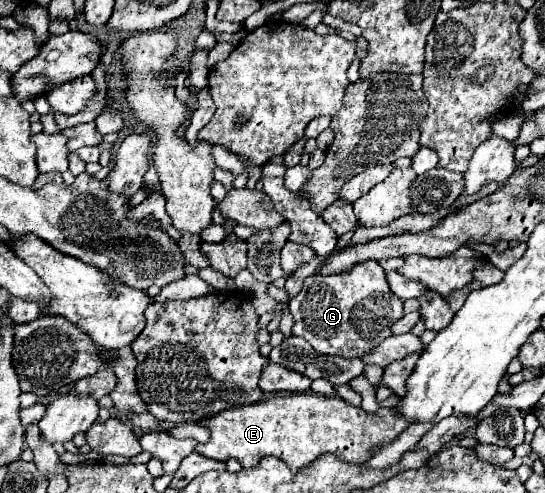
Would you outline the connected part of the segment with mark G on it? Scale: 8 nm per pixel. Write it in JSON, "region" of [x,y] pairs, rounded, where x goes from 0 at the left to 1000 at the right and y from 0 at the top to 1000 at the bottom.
{"region":[[[694,529],[657,533],[639,554],[561,562],[554,590],[532,611],[532,635],[539,643],[539,663],[536,663],[539,680],[558,684],[587,716],[624,720],[624,724],[661,724],[661,720],[683,716],[690,700],[697,700],[708,684],[719,680],[716,663],[741,639],[738,611],[727,606],[727,598],[719,598],[705,566],[705,546],[697,542]]]}

